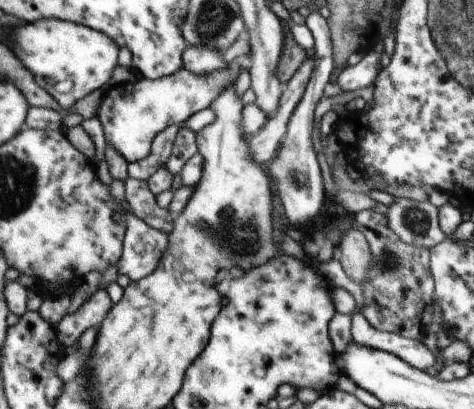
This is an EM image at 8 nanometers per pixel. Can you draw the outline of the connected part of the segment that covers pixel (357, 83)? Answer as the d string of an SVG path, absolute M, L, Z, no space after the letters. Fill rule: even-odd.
M374 51L364 52L355 65L345 65L332 78L341 91L355 91L373 84L379 71L379 54Z

